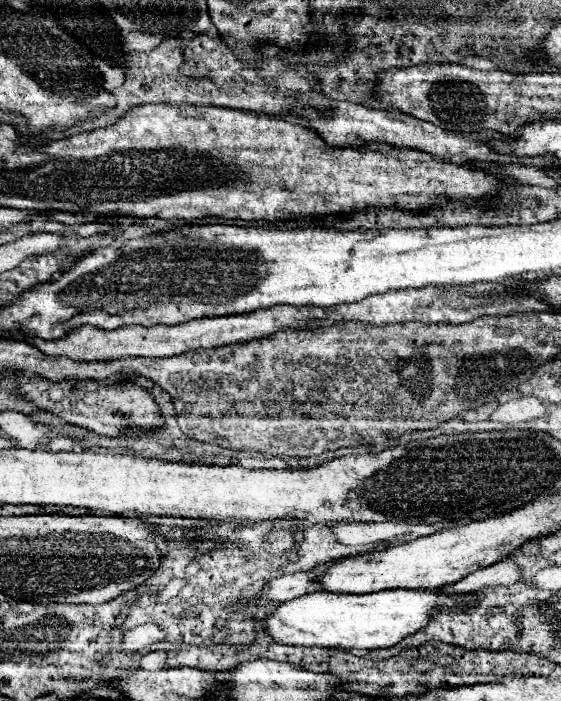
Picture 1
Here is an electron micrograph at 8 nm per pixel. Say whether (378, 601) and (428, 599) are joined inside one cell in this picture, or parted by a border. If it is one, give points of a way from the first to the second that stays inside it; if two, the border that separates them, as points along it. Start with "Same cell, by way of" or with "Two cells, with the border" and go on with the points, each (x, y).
Same cell, by way of (403, 606)

